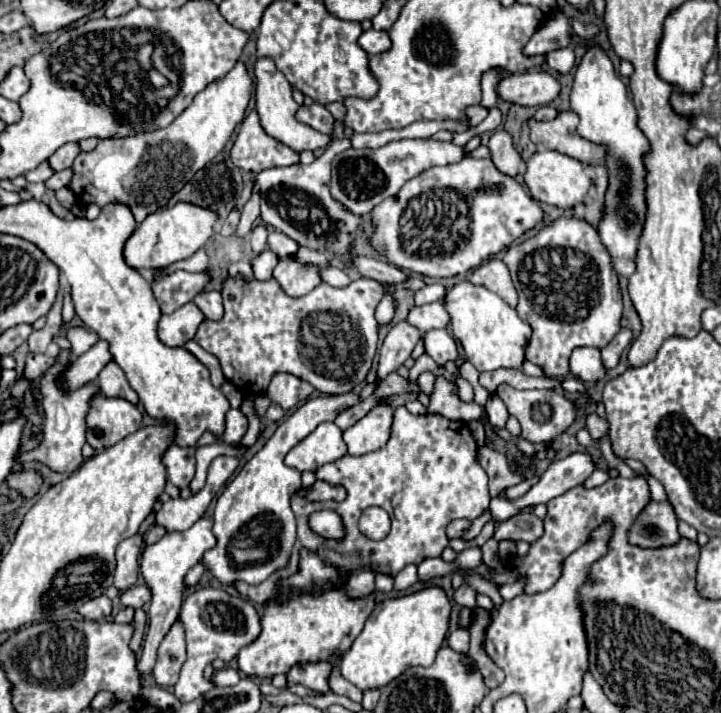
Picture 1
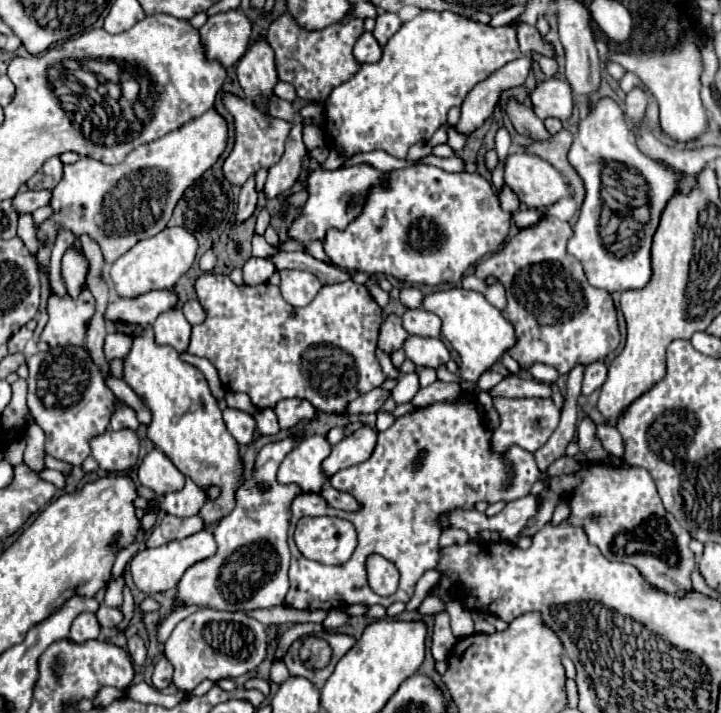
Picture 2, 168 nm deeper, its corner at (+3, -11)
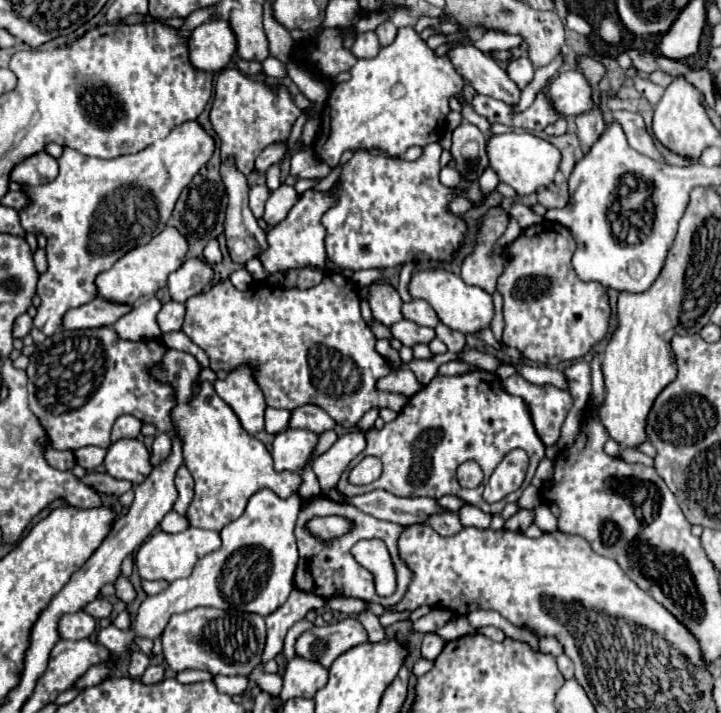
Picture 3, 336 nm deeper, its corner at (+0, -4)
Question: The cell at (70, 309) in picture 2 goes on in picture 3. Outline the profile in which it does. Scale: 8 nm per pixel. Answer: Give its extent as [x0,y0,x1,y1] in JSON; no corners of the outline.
[19,120,213,336]

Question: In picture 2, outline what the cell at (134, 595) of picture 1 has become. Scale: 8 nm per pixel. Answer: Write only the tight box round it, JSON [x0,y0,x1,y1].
[96,605,122,627]

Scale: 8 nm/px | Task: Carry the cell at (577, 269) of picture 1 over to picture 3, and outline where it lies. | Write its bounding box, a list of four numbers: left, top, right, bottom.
[497,220,611,366]

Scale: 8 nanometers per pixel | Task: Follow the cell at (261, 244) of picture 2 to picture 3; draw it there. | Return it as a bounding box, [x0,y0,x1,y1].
[249,186,269,220]

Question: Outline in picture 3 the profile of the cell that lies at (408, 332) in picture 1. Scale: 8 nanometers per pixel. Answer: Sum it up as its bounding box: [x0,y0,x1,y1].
[369,280,403,326]

